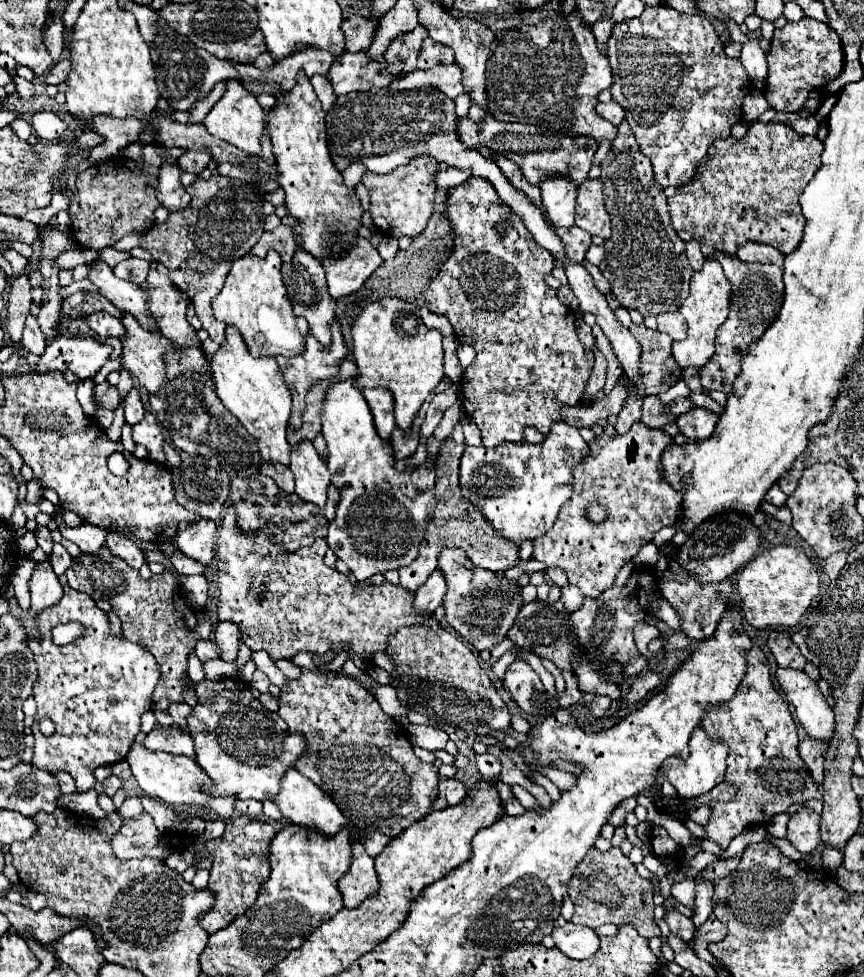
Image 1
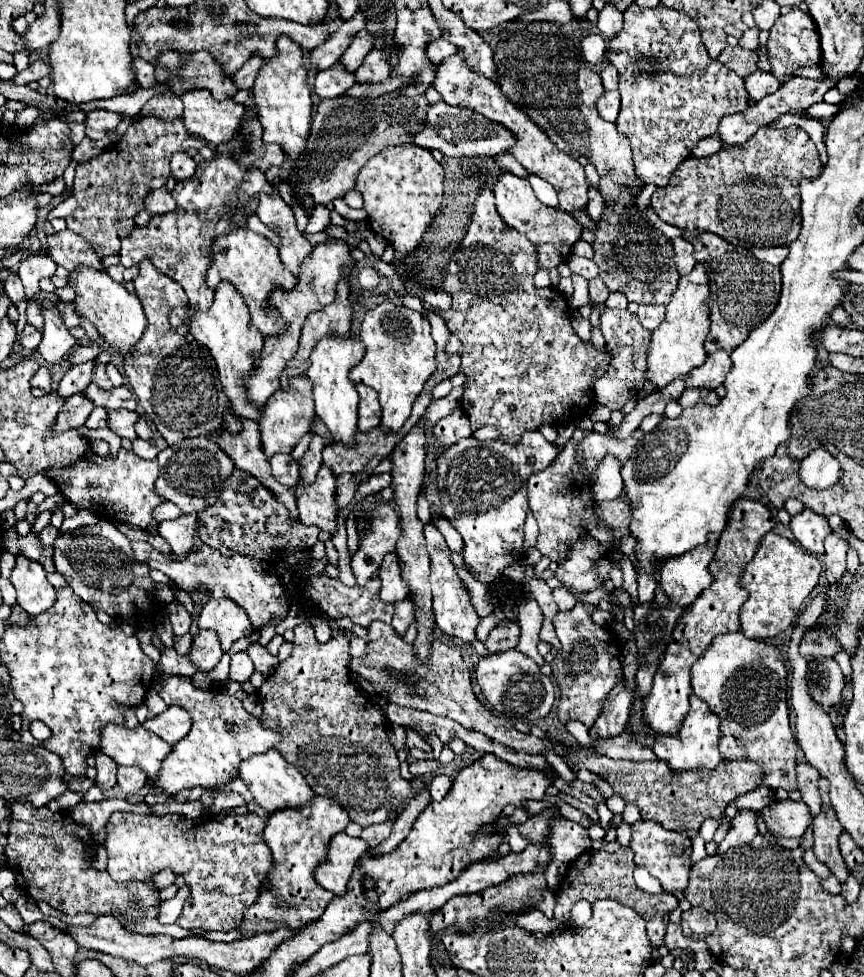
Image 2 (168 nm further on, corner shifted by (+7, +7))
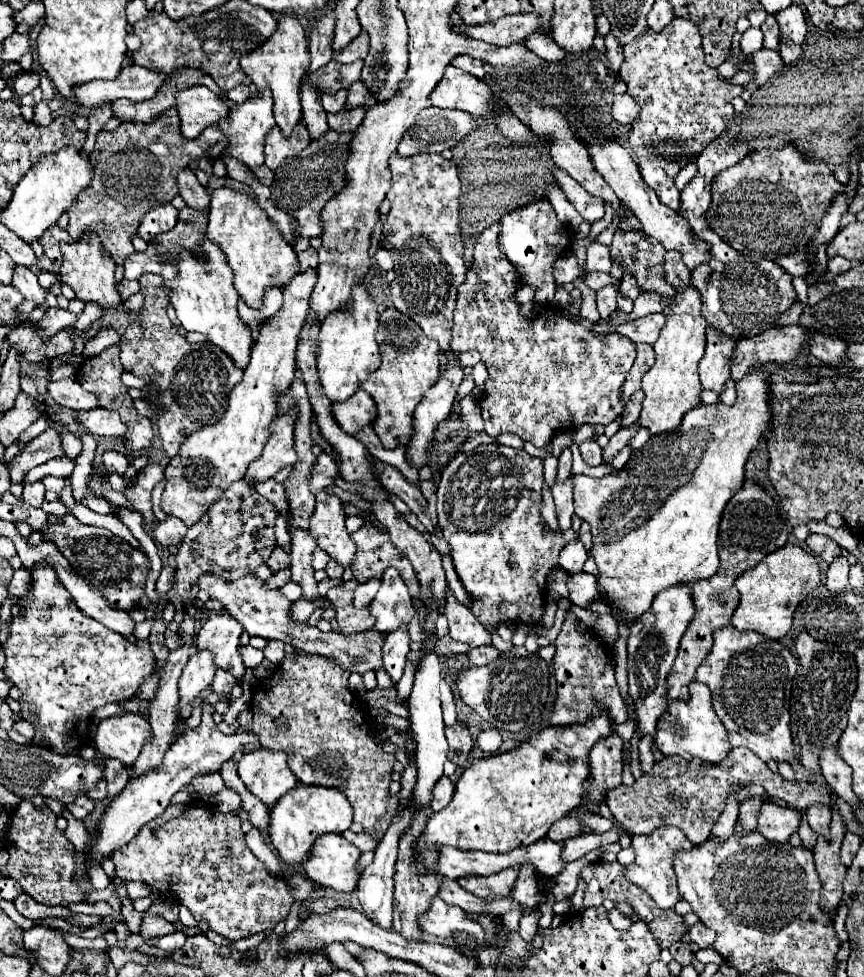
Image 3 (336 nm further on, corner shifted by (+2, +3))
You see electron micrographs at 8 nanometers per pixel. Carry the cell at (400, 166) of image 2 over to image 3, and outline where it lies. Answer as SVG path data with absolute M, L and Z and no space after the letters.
M392 154L390 172L392 188L386 198L392 208L382 228L380 244L394 258L396 278L390 284L392 304L398 312L410 316L426 336L438 340L440 350L450 350L456 294L468 270L460 232L458 168L442 154L420 154L408 160Z

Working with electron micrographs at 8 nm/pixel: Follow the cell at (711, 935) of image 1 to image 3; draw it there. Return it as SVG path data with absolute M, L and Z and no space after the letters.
M698 922L698 924L694 924L692 928L690 928L690 938L692 938L692 942L696 942L700 948L710 948L712 946L712 942L714 942L714 932L710 930L710 928L706 928L702 922Z

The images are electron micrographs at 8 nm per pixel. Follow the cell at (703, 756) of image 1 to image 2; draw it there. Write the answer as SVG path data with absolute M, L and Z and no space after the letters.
M695 694L691 696L691 710L687 714L687 720L681 724L679 736L659 736L659 740L655 740L653 752L657 754L659 760L667 762L673 774L679 772L689 772L689 770L715 770L721 756L719 756L719 716L715 716L707 704L703 704L703 700L699 700Z

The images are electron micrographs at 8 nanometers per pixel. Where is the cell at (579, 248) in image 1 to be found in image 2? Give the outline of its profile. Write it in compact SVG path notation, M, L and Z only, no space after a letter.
M499 172L495 178L495 204L501 218L511 226L517 228L517 232L523 232L535 246L537 246L537 262L539 268L555 268L561 262L567 262L573 250L573 244L581 238L583 226L571 216L563 216L563 212L555 212L555 208L545 206L537 200L531 184L525 178L519 178L511 172Z

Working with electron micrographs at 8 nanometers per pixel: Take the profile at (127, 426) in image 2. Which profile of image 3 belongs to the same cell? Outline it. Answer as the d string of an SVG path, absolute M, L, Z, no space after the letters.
M94 408L88 412L76 412L74 418L86 432L90 432L94 436L120 438L124 434L124 424L122 424L120 416L116 416L112 410Z

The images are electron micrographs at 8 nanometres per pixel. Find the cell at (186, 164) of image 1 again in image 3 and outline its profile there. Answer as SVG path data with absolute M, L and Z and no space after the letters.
M182 170L178 174L178 188L180 188L180 196L186 202L186 206L196 208L196 210L204 210L210 204L210 192L206 186L200 186L198 178L194 176L192 170Z

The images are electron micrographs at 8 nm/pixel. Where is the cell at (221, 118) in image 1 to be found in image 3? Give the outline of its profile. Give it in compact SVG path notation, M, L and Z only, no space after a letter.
M204 86L180 90L174 98L180 116L180 132L188 140L198 138L206 126L214 126L228 116L228 106Z

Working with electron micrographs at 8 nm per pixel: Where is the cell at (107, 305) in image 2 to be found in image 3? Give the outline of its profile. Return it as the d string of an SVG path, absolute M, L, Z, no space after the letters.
M92 232L84 234L82 240L76 240L72 244L60 244L60 252L62 252L62 266L60 266L60 278L64 284L68 284L78 300L82 302L98 302L104 310L110 306L118 306L120 302L120 294L116 292L116 280L114 280L114 260L112 256L104 250L102 242L98 240L98 236L94 236Z

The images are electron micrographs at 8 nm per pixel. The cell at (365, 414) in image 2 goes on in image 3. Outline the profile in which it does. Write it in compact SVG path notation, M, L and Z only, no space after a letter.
M358 390L354 396L350 396L344 402L334 402L332 404L332 416L344 428L348 434L356 434L362 426L372 424L376 418L376 404L368 392Z

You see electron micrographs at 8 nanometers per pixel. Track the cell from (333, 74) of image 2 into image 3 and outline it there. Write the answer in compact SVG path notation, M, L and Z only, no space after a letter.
M346 90L344 92L336 92L334 96L322 96L322 106L326 112L340 112L344 108L344 96L346 96Z

